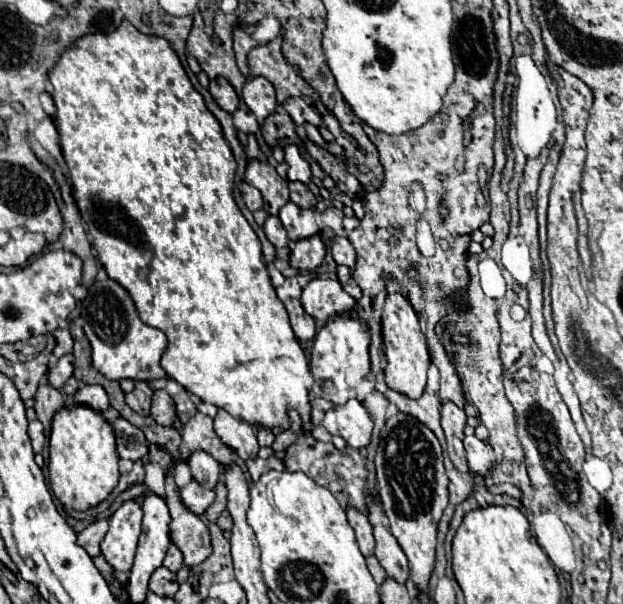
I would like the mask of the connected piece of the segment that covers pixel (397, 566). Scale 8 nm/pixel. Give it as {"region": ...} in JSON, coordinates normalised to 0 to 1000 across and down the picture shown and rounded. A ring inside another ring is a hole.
{"region":[[[594,823],[591,829],[591,856],[600,869],[600,892],[604,892],[604,925],[616,939],[620,952],[639,965],[652,965],[658,959],[658,939],[652,929],[648,912],[642,909],[639,896],[620,873],[620,856],[613,849],[613,839],[604,836]]]}

